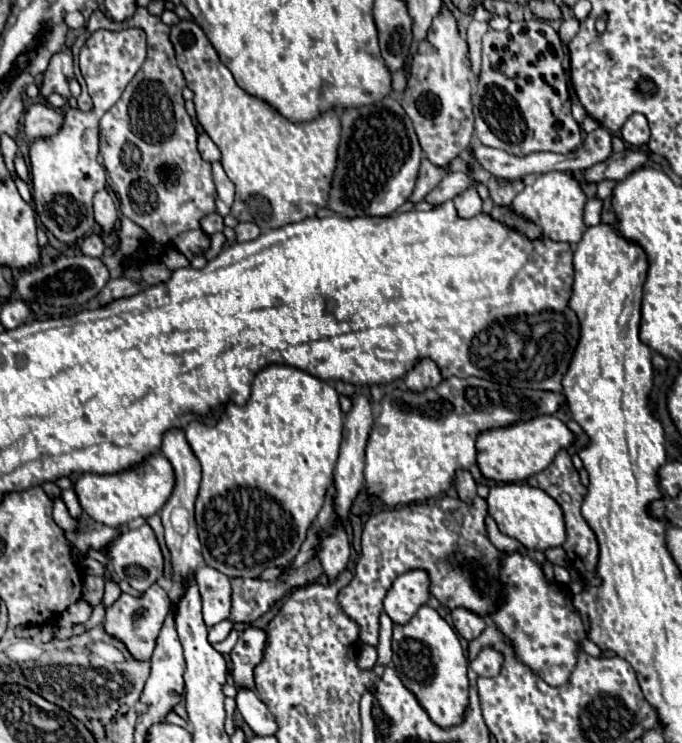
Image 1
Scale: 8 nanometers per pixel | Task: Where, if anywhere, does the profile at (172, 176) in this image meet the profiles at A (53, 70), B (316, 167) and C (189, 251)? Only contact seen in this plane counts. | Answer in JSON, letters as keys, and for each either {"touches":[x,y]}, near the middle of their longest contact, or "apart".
{"A":{"touches":[72,62]},"B":{"touches":[175,56]},"C":{"touches":[183,232]}}

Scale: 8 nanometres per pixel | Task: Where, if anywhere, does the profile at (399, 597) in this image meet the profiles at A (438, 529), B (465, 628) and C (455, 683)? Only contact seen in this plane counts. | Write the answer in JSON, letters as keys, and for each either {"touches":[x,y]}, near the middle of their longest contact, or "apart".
{"A":{"touches":[406,572]},"B":"apart","C":{"touches":[412,616]}}

